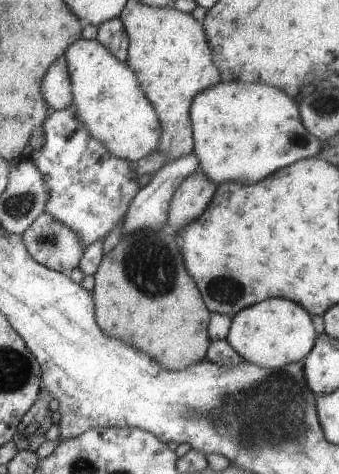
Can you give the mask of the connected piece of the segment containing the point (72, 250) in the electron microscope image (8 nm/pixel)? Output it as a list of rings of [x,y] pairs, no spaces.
[[[42,212],[20,237],[32,260],[57,272],[69,274],[85,251],[81,239],[49,213]]]

